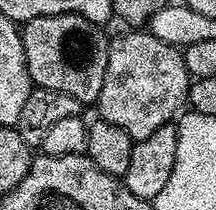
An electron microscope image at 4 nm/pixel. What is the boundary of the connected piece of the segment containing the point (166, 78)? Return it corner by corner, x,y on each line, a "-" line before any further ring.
147,30
123,31
127,32
110,37
105,86
101,86
97,109
99,108
98,115
105,122
113,122
113,126
125,130
125,134
129,134
131,140
137,141
149,138
153,130
161,130
161,126
172,123
180,115
181,109
187,104
187,89
191,87
193,78
187,72
182,51
175,45
161,42

